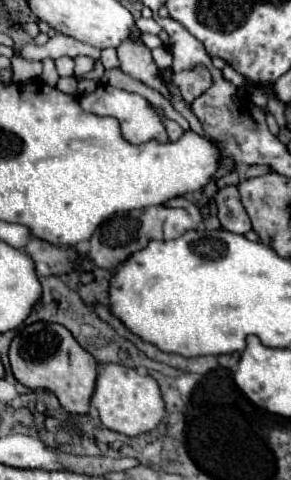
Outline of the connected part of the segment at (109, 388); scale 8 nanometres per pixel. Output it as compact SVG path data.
M118 363L100 365L96 377L96 389L92 393L90 403L98 409L104 427L128 437L152 431L164 415L164 403L160 397L158 383L150 375L140 375L136 369Z

